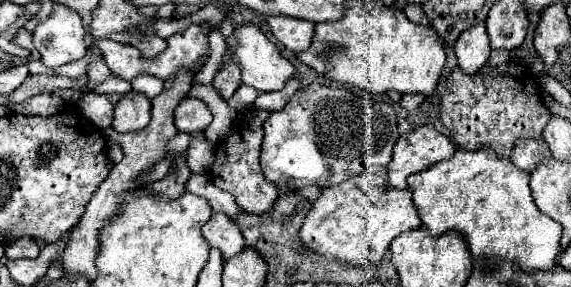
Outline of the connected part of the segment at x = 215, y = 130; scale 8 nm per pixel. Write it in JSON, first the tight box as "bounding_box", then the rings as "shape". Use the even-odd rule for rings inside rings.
{"bounding_box":[188,84,237,142],"shape":[[[193,84],[188,96],[195,96],[195,98],[201,98],[203,102],[207,102],[207,106],[213,114],[213,122],[205,130],[207,140],[219,142],[219,138],[225,138],[231,132],[237,114],[235,114],[235,110],[229,108],[229,104],[219,96],[219,92],[213,86]]]}

